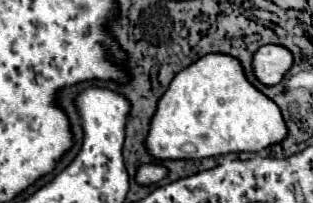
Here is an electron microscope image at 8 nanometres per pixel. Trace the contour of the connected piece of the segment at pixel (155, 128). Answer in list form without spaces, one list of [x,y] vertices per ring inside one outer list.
[[[205,54],[181,70],[157,104],[147,150],[157,160],[205,158],[229,152],[259,152],[289,134],[279,106],[255,88],[231,54]]]

